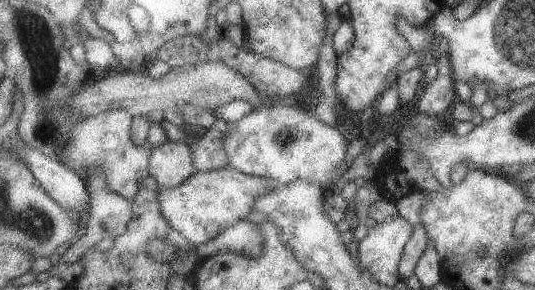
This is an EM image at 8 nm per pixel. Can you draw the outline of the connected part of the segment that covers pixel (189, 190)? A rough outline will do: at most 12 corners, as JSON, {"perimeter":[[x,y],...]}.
{"perimeter":[[234,168],[159,187],[165,220],[196,247],[278,185]]}

